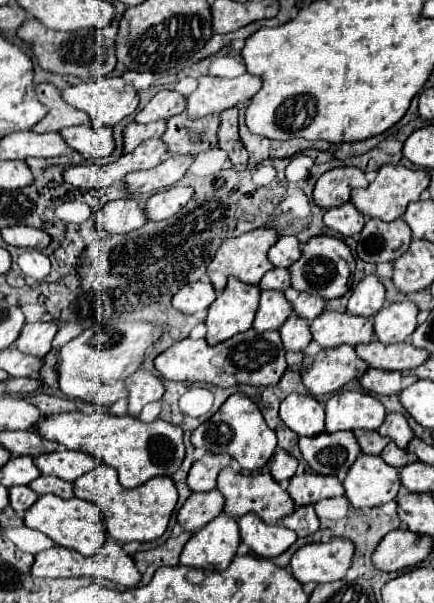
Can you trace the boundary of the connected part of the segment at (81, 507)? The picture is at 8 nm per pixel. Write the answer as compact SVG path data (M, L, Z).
M44 494L36 500L36 504L26 514L24 514L24 524L28 524L28 528L40 530L48 538L52 538L58 546L76 550L84 556L96 554L108 538L106 526L104 526L104 516L102 516L100 508L92 502L80 500L76 496L70 498L70 500L62 500L56 494Z

